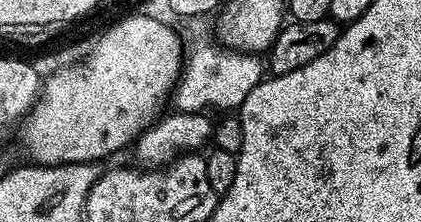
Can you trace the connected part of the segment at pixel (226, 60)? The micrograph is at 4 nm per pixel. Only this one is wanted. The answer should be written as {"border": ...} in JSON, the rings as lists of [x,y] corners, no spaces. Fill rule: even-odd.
{"border":[[[218,44],[215,45],[199,45],[195,50],[188,52],[185,57],[185,64],[183,66],[183,71],[179,75],[179,84],[175,86],[173,90],[173,105],[175,101],[174,108],[181,113],[203,113],[204,111],[211,111],[207,109],[225,109],[221,111],[235,111],[238,110],[240,105],[245,103],[245,95],[249,95],[249,91],[253,91],[253,87],[257,87],[259,82],[264,80],[265,77],[265,65],[258,56],[248,55],[238,51],[232,51],[226,47],[220,47]]]}

